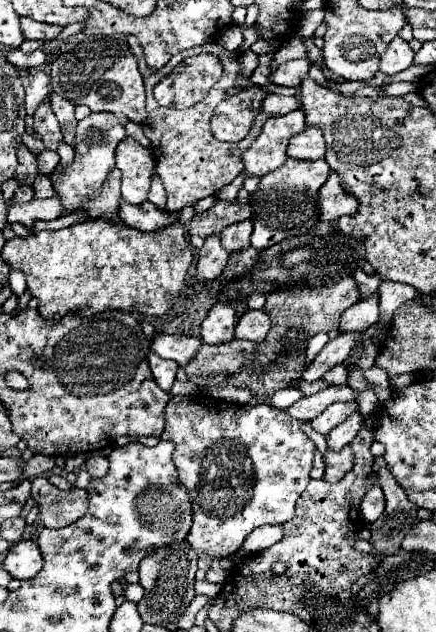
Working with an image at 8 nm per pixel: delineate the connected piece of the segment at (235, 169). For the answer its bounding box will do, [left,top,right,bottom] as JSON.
[127,36,299,212]

